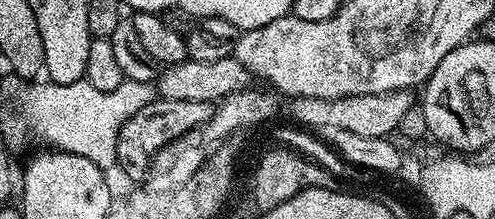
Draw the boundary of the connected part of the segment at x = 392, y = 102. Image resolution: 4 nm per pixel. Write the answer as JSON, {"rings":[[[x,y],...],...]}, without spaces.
{"rings":[[[410,89],[392,90],[389,93],[369,93],[361,96],[347,96],[339,98],[292,98],[291,114],[296,118],[298,125],[303,128],[317,126],[337,130],[354,132],[357,136],[390,137],[398,131],[402,117],[409,109],[417,104],[417,98]]]}

